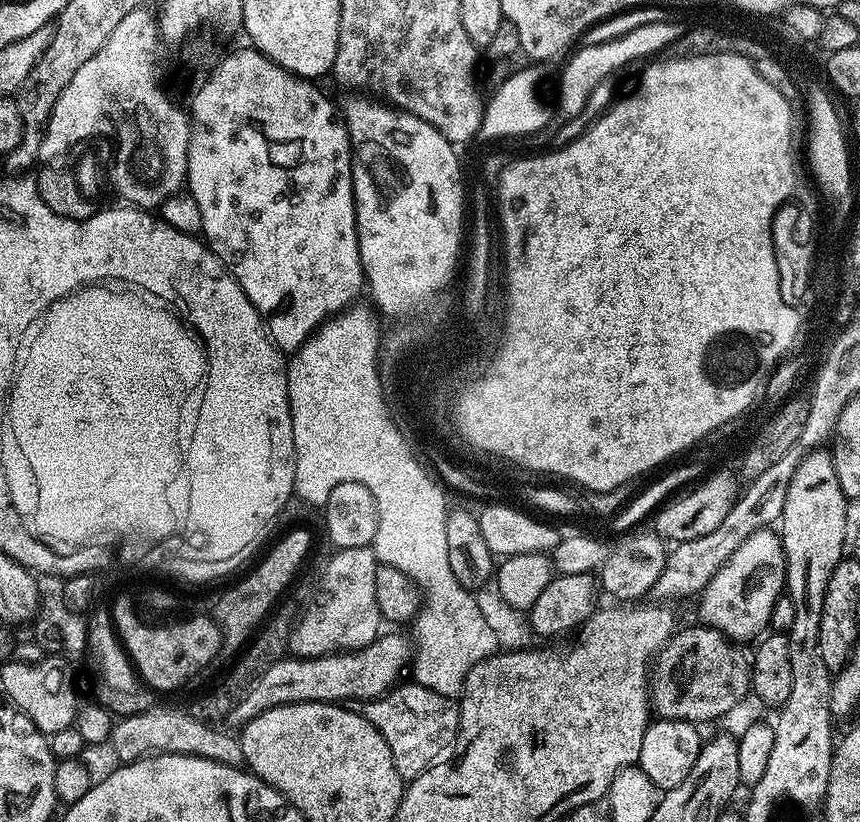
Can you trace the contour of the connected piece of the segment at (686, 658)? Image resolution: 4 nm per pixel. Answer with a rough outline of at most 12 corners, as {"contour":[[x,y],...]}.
{"contour":[[683,628],[655,659],[665,720],[716,720],[752,689],[717,628]]}

